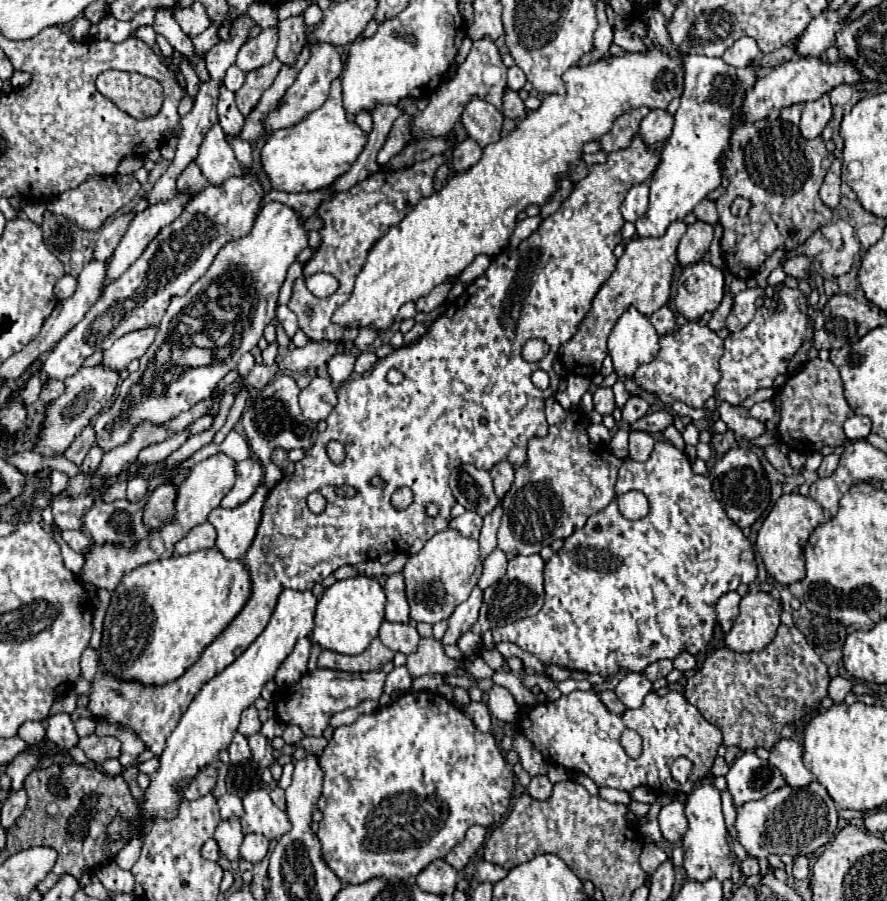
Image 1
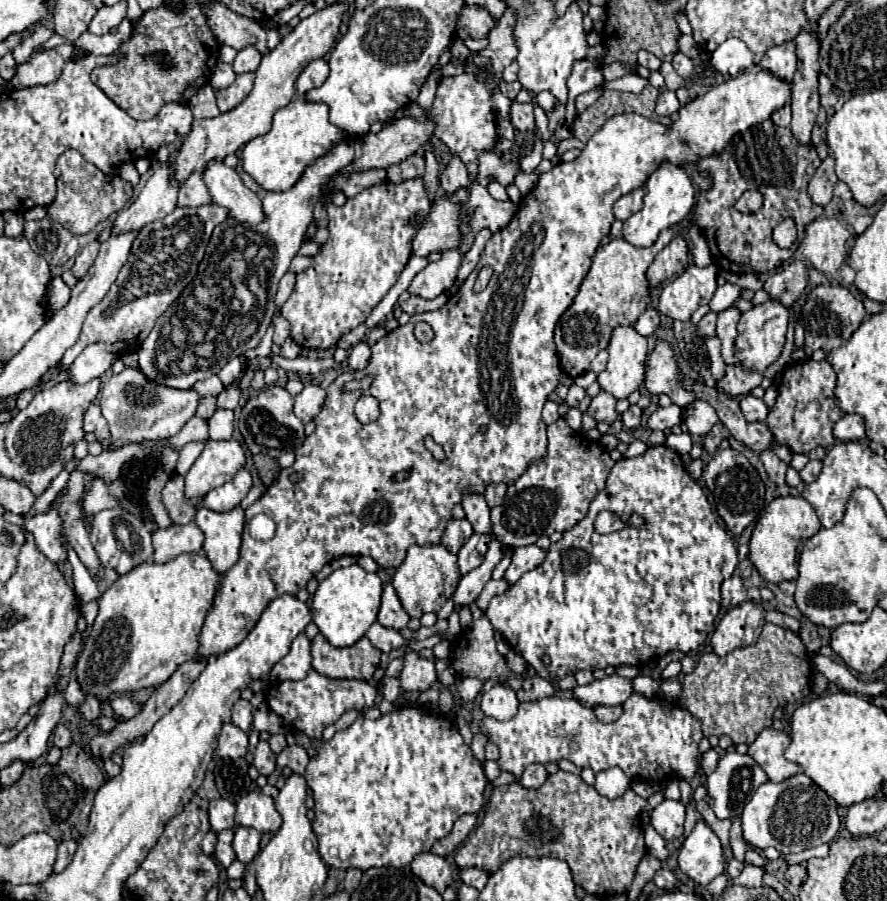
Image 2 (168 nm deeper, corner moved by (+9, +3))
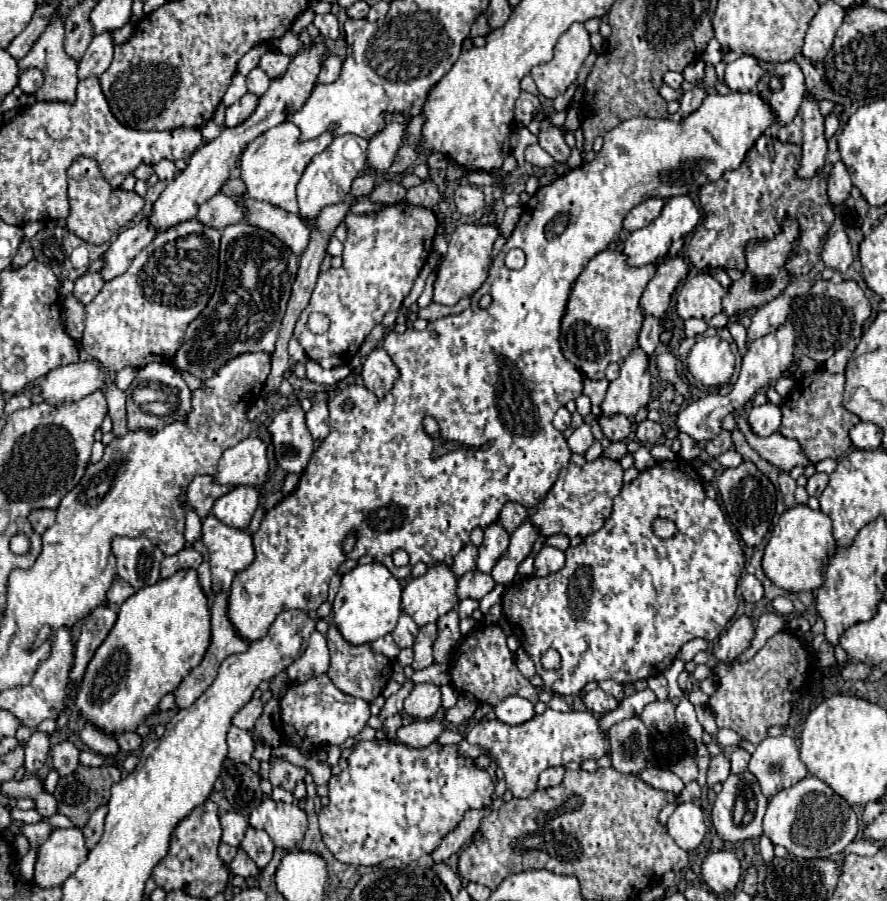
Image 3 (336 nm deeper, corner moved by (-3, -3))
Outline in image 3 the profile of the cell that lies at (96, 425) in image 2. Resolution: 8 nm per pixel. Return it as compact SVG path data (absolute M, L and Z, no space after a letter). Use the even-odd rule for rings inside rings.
M110 384L106 386L106 402L108 402L108 414L114 422L114 428L112 432L116 436L124 436L128 432L128 426L126 426L126 396L122 390L116 388L116 384Z

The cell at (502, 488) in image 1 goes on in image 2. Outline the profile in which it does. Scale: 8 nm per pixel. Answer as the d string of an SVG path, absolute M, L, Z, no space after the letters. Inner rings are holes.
M498 482L498 484L488 484L486 486L486 492L484 492L484 498L488 502L490 508L498 506L502 500L504 500L504 492L506 492L506 484L504 482Z

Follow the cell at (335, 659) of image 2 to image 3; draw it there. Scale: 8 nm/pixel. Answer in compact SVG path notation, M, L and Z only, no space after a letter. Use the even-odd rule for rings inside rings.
M332 624L328 634L328 648L330 648L330 668L328 668L328 676L330 680L334 682L334 686L338 690L342 690L344 694L348 696L356 696L356 698L362 698L366 702L374 700L376 696L382 694L384 686L388 684L390 680L390 674L392 674L392 664L390 660L384 656L384 654L376 654L372 652L372 648L368 644L360 644L360 646L352 646L348 644L342 636L340 636L340 630Z

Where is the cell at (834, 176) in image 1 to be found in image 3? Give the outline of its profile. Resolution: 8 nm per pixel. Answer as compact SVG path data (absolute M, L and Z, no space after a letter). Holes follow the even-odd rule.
M838 160L834 162L830 176L828 176L828 196L832 204L842 204L852 190L852 182L850 182L850 174L846 170L846 166Z

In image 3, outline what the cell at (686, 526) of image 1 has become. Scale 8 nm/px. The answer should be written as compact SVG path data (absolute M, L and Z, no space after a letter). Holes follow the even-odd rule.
M680 458L664 460L640 472L630 486L620 490L614 498L612 516L582 544L566 550L566 566L560 572L544 578L524 576L508 584L502 594L502 610L512 634L534 660L544 686L560 696L570 696L582 692L586 682L592 680L634 684L662 674L688 640L698 636L708 642L716 640L738 608L736 584L742 568L744 552L740 542L726 524L720 506L706 496L696 468ZM658 518L676 524L672 538L662 540L654 534L652 524ZM548 648L558 650L562 656L558 670L546 670L540 662Z

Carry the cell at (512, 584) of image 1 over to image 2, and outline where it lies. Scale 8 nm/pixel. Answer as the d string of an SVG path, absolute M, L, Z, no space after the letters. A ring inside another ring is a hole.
M536 544L532 546L524 546L524 548L516 548L514 550L514 556L512 556L512 562L504 574L504 580L514 586L526 572L534 570L536 566L542 564L542 560L546 558L546 552L540 550Z

